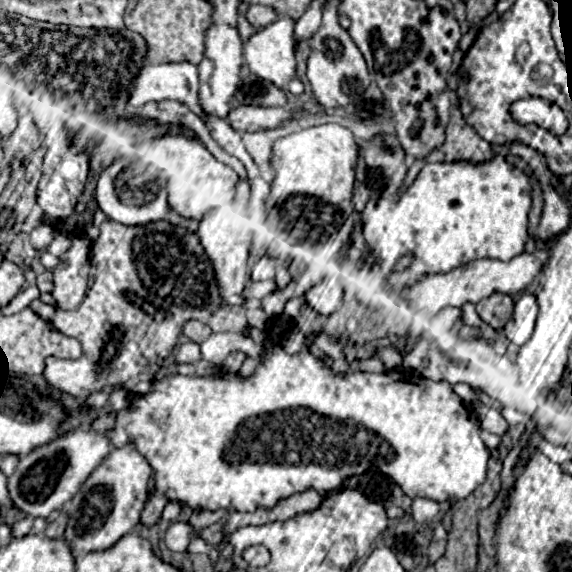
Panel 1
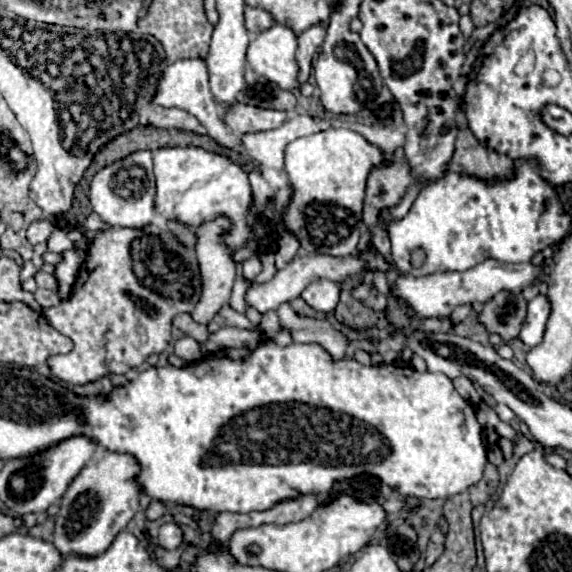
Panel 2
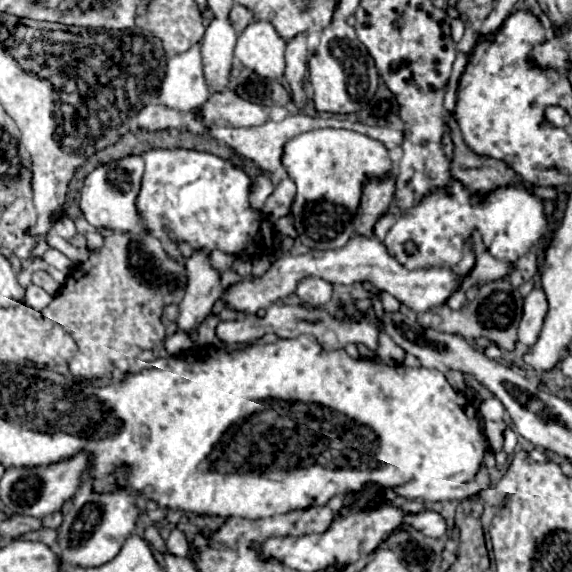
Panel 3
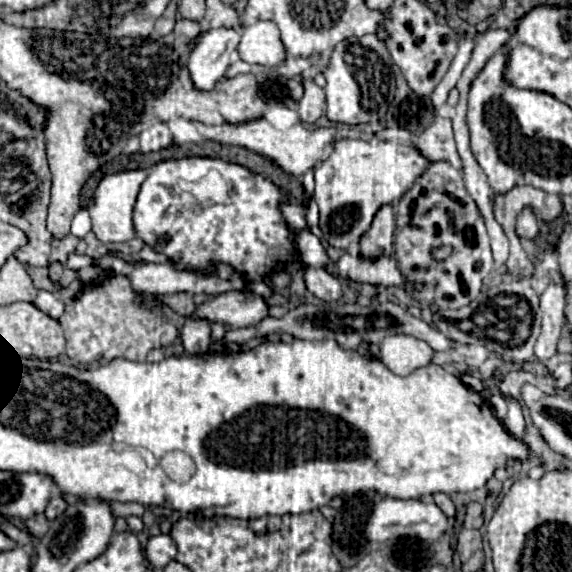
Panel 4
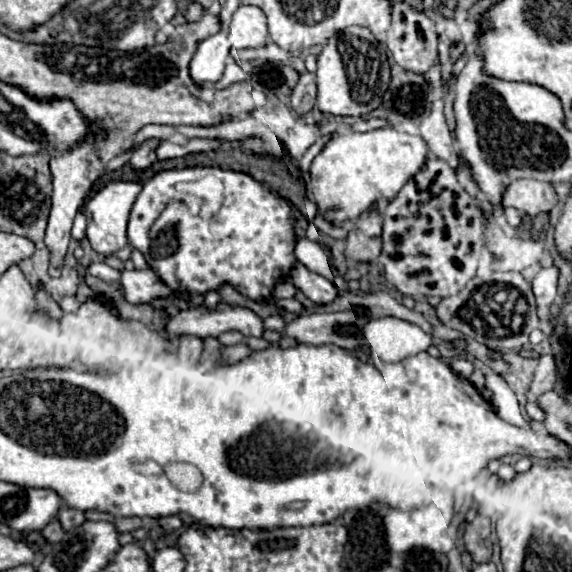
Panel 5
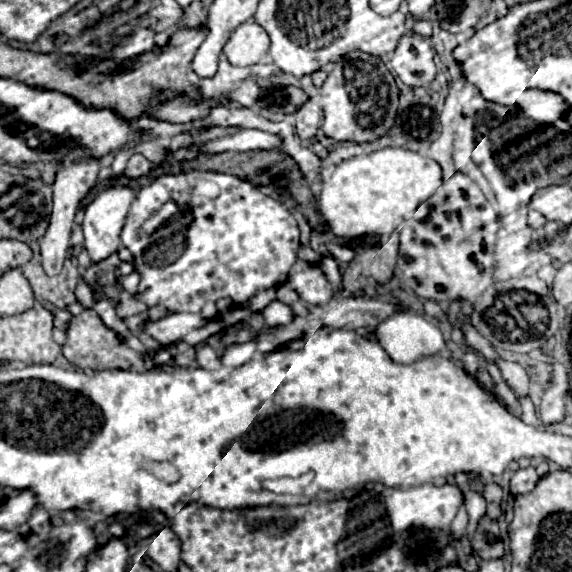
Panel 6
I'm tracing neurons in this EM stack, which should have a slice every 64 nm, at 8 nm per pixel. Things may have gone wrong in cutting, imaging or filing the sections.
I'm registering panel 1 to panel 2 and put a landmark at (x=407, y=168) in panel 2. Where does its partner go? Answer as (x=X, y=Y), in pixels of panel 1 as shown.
(x=400, y=164)

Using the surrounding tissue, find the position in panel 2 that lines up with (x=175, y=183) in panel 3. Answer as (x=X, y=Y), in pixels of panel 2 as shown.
(x=184, y=186)

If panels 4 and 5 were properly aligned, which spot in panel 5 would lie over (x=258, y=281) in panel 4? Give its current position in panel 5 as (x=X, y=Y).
(x=255, y=288)

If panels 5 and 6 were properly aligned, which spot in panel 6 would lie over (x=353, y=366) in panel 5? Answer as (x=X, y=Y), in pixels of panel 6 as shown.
(x=363, y=350)

